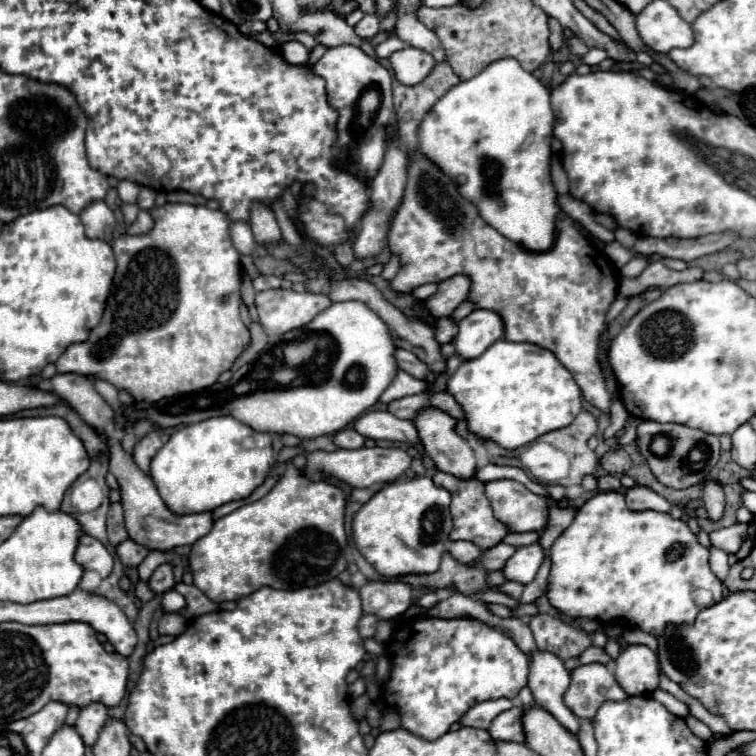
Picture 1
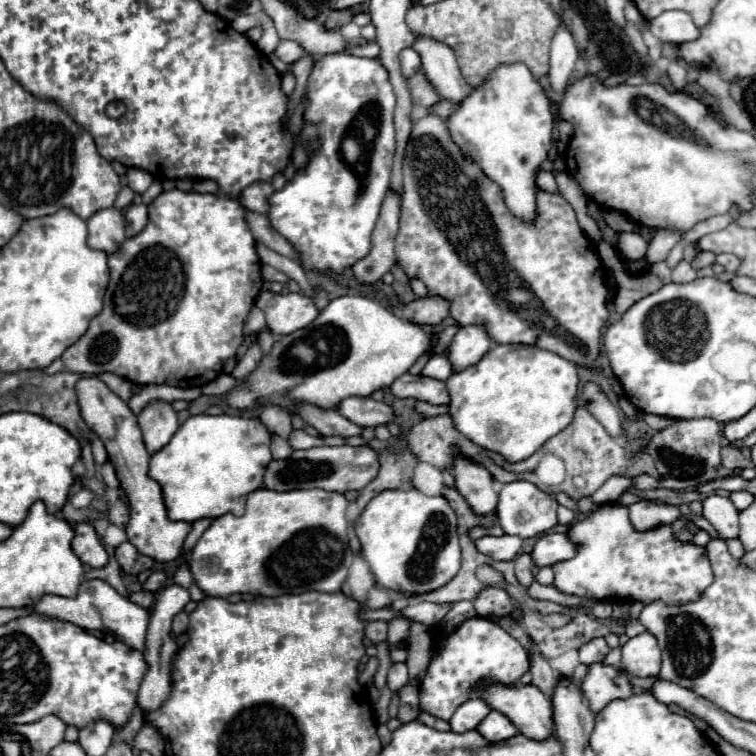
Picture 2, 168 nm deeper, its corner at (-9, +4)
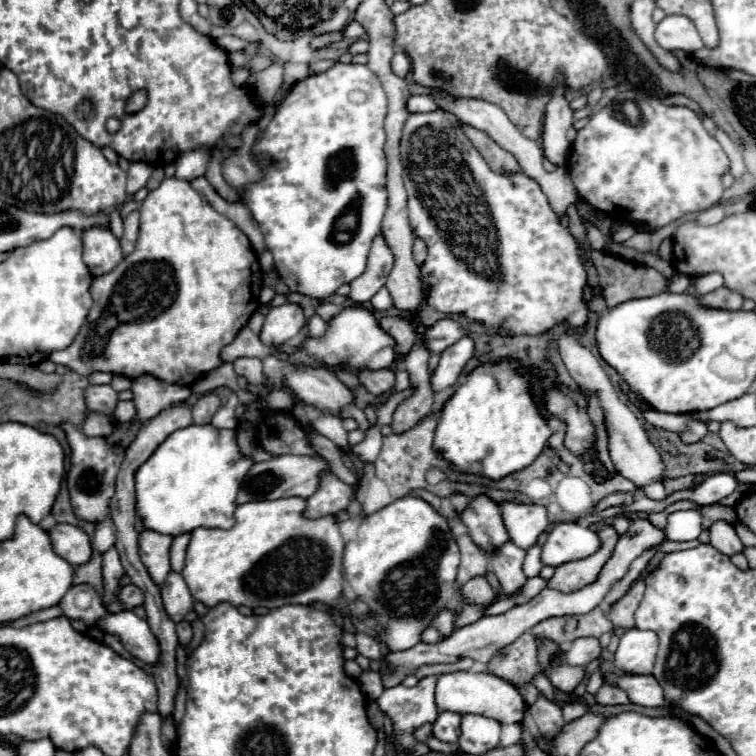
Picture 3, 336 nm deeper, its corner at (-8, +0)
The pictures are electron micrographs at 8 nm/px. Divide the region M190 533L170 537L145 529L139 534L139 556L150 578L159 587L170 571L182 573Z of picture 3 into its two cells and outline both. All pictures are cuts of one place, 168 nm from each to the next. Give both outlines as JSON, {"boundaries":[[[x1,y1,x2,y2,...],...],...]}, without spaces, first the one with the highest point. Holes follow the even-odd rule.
{"boundaries":[[[145,529,139,534,139,556,150,578,159,587,170,573,170,546,173,537]],[[190,533,173,537,169,551,171,571,182,573,182,569,185,565,186,547,189,541]]]}

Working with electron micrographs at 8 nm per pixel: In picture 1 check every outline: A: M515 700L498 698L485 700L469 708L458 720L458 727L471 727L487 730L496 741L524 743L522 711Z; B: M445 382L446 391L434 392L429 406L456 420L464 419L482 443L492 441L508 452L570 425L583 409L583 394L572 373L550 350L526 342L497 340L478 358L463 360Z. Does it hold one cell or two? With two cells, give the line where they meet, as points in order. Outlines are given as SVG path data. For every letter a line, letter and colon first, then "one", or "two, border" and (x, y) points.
A: two, border (516, 705), (502, 711), (489, 724), (487, 729)
B: two, border (445, 392), (459, 405), (464, 418)

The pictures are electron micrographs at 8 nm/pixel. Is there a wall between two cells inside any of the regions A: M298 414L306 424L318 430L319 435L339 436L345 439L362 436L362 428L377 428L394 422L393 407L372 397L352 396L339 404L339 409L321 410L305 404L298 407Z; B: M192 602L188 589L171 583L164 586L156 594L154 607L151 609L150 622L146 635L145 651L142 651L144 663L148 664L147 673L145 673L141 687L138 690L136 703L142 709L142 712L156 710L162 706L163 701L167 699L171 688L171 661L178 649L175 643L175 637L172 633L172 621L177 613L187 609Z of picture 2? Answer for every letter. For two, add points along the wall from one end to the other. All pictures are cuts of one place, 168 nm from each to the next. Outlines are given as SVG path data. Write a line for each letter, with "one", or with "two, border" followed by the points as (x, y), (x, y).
A: two, border (338, 409), (344, 417), (347, 417), (361, 428)
B: one

